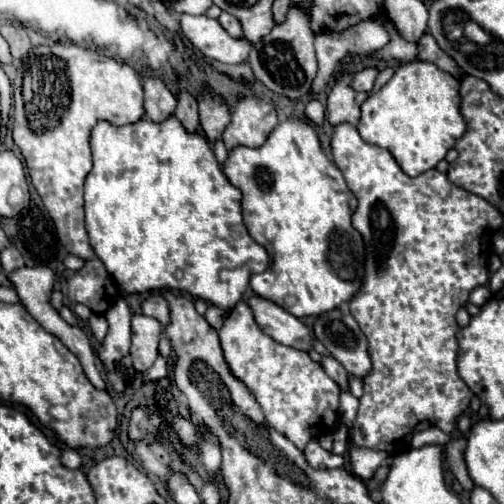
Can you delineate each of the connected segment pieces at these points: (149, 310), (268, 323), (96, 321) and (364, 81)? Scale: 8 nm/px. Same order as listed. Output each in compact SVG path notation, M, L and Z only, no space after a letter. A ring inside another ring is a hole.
M150 294L144 302L142 302L142 312L146 316L152 316L156 318L160 324L168 324L170 322L170 308L168 308L168 302L164 300L162 294Z
M248 296L246 300L254 312L258 326L268 336L272 336L276 342L280 342L284 346L292 346L292 348L298 348L304 352L312 350L314 336L296 316L292 316L278 304L264 300L260 296Z
M92 314L92 316L90 316L90 328L92 328L96 340L102 342L104 336L106 336L106 330L108 330L106 318L104 318L104 316L98 316L98 314Z
M364 68L360 72L354 74L354 82L352 82L352 88L354 90L372 90L374 86L374 80L378 76L378 70L376 68Z

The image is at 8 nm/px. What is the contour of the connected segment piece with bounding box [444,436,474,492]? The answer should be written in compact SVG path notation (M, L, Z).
M460 436L460 438L450 440L450 442L444 446L444 456L446 456L446 462L448 462L452 474L454 474L454 476L458 478L458 482L462 484L462 488L464 488L466 492L472 492L474 482L470 480L468 470L466 470L464 450L466 450L466 438Z

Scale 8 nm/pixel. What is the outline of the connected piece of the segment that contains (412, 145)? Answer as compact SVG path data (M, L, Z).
M414 60L400 64L392 80L362 104L362 118L358 122L358 132L366 142L386 148L408 176L418 176L434 168L466 130L466 124L460 114L458 88L460 88L460 80L456 80L448 72L442 72L438 66L430 62Z

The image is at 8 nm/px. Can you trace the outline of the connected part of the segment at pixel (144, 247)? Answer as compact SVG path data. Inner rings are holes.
M174 116L162 124L142 118L138 124L112 126L102 120L92 130L90 146L94 168L84 182L86 230L96 256L122 286L122 292L144 294L170 288L232 310L248 290L250 276L264 272L270 258L250 238L242 222L242 194L224 176L206 138L188 134ZM178 270L182 272L180 278L176 274Z

